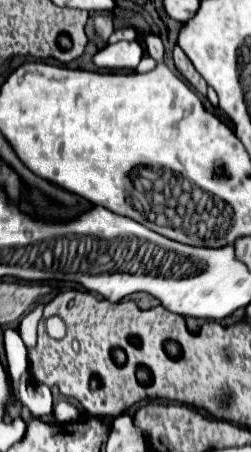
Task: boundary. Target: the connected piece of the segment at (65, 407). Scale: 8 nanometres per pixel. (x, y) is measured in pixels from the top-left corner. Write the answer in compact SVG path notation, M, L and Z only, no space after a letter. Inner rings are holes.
M61 400L61 402L55 406L53 416L55 416L59 422L75 422L75 420L81 418L81 412L79 412L79 408L75 408L71 402Z

